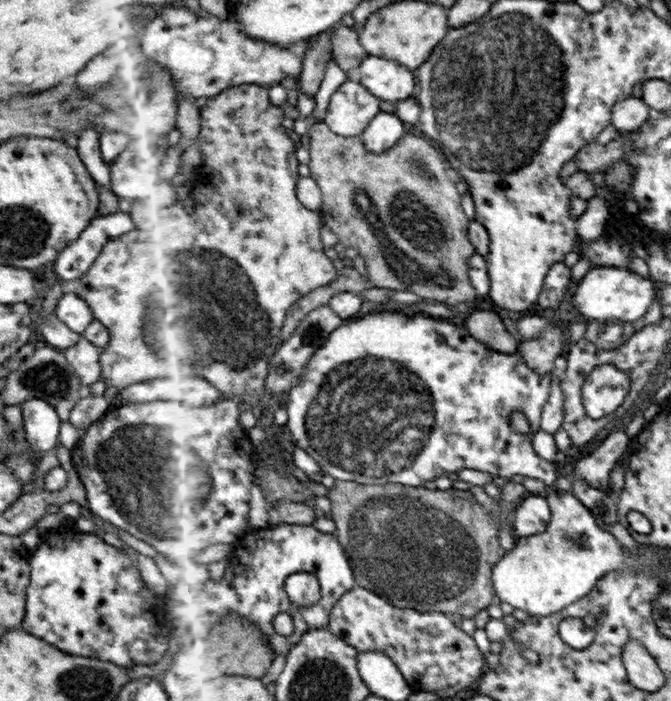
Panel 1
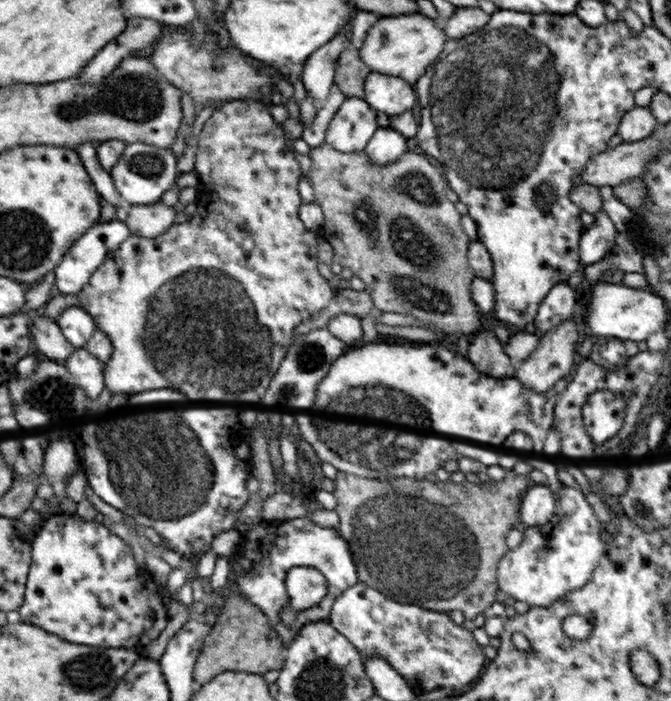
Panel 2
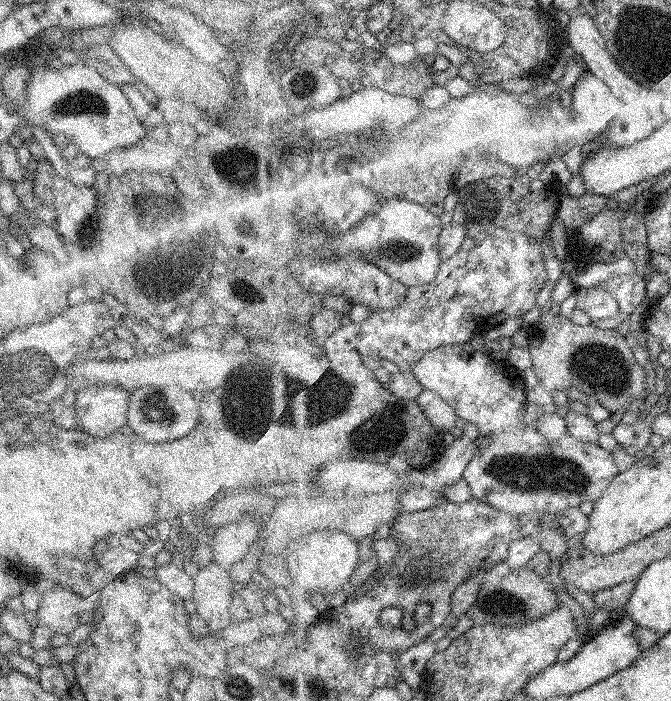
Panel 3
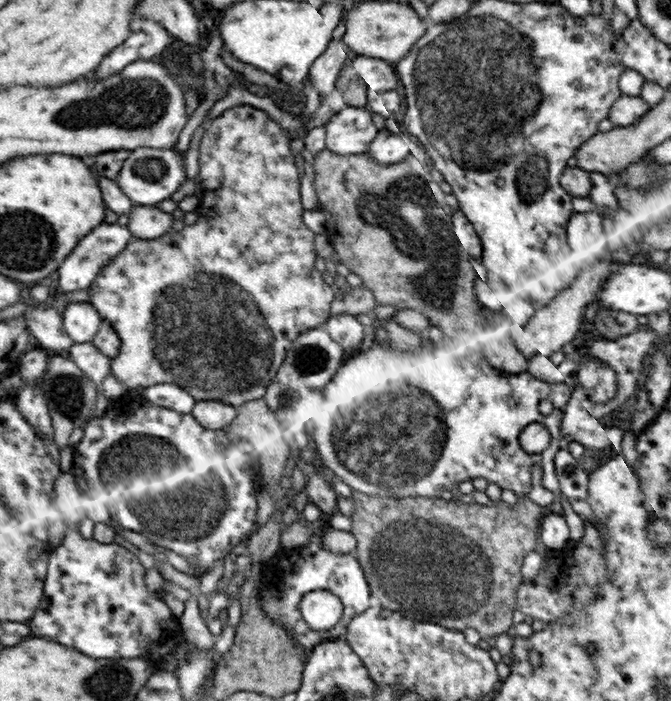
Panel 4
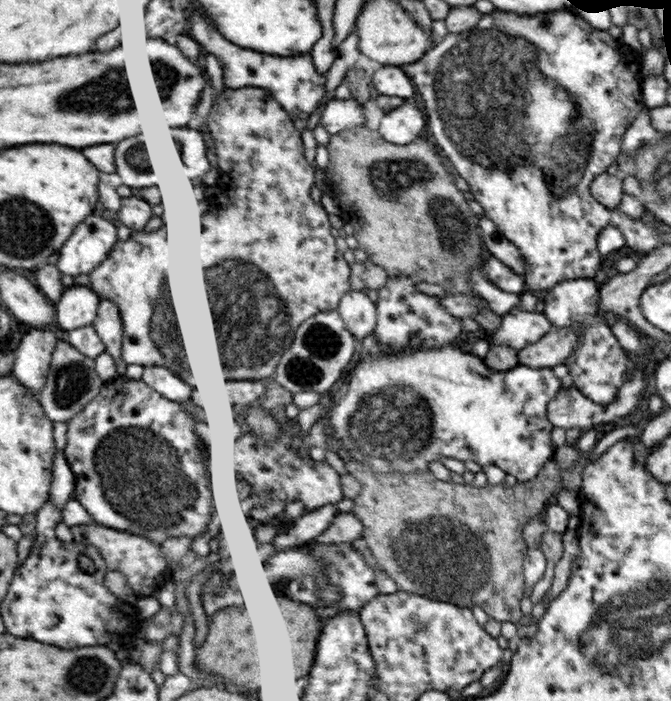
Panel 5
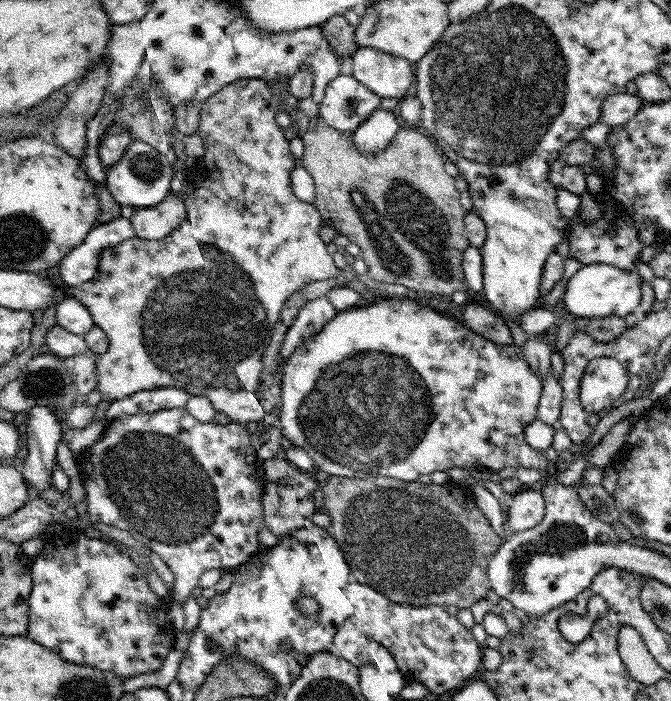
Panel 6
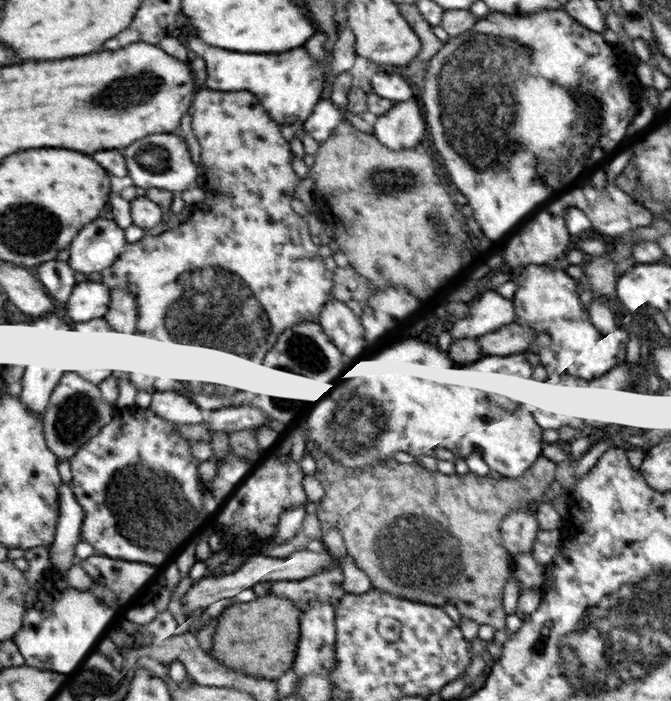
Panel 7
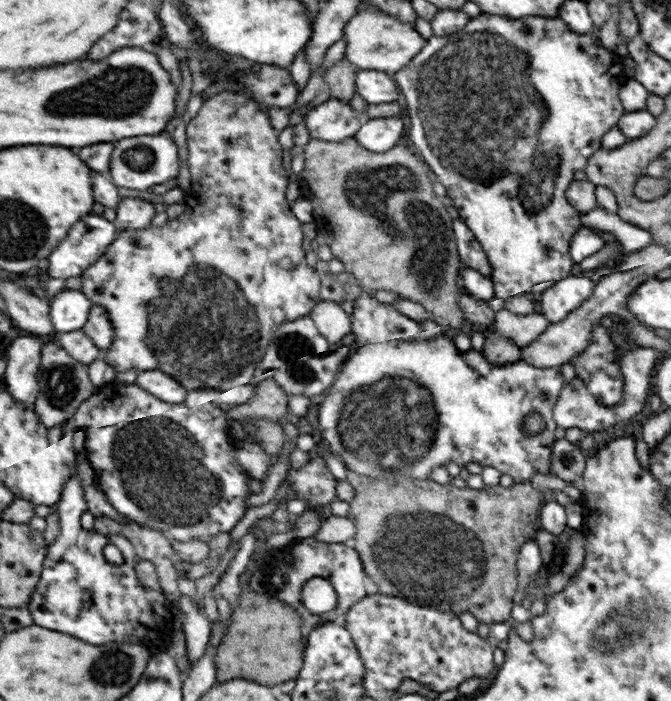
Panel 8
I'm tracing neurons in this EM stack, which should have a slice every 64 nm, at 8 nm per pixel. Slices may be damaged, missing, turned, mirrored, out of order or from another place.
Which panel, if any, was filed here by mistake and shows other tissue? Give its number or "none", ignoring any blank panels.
3

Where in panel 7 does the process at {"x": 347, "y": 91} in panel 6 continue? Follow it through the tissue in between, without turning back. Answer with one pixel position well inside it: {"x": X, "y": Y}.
{"x": 326, "y": 117}

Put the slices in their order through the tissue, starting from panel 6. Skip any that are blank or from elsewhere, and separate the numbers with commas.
6, 1, 2, 4, 8, 5, 7

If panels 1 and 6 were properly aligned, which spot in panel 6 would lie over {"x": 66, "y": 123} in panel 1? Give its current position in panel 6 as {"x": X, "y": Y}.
{"x": 70, "y": 129}

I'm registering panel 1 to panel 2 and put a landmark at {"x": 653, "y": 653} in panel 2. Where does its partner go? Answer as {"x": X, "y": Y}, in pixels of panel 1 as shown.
{"x": 652, "y": 659}

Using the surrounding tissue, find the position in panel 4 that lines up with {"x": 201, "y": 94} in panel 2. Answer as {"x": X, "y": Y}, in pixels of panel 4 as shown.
{"x": 202, "y": 99}

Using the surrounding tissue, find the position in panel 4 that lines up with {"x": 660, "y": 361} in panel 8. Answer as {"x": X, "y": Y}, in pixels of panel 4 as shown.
{"x": 647, "y": 350}

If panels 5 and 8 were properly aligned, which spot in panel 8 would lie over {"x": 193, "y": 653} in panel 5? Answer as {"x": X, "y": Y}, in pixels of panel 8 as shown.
{"x": 218, "y": 646}

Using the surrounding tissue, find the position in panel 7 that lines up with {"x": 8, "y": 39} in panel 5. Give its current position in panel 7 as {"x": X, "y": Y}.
{"x": 14, "y": 43}

